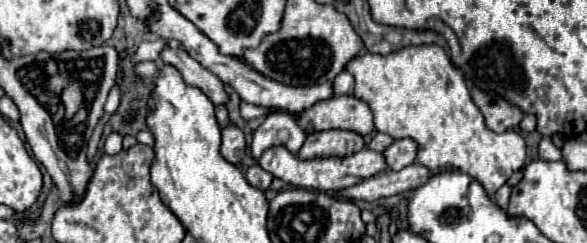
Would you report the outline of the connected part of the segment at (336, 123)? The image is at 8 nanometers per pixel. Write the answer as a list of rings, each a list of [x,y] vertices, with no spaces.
[[[339,95],[315,103],[309,111],[301,113],[299,125],[307,135],[311,131],[327,129],[347,129],[359,135],[367,135],[375,129],[369,105],[353,95]]]

